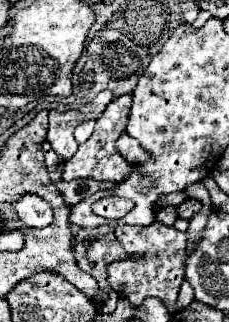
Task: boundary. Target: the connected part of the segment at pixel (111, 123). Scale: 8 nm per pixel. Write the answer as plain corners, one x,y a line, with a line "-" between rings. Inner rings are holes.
131,94
125,96
117,96
113,98
105,112
95,120
95,132
91,134
91,138
85,144
79,144
79,150
75,152
73,158
69,158
65,162
65,170
63,170
63,180
77,180
77,178
93,178
93,180
111,180
111,182
121,182
125,180
131,170
133,164
129,164
115,148
115,142
119,140
119,136
125,132
127,126
127,118
129,118
129,108
131,108

